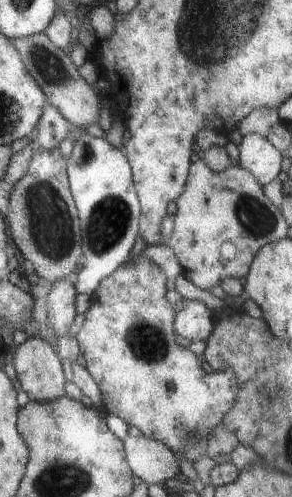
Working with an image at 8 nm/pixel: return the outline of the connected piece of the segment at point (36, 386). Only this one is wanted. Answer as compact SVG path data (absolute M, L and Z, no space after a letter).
M40 336L28 338L16 351L18 375L34 401L56 401L66 392L64 365L56 349Z

